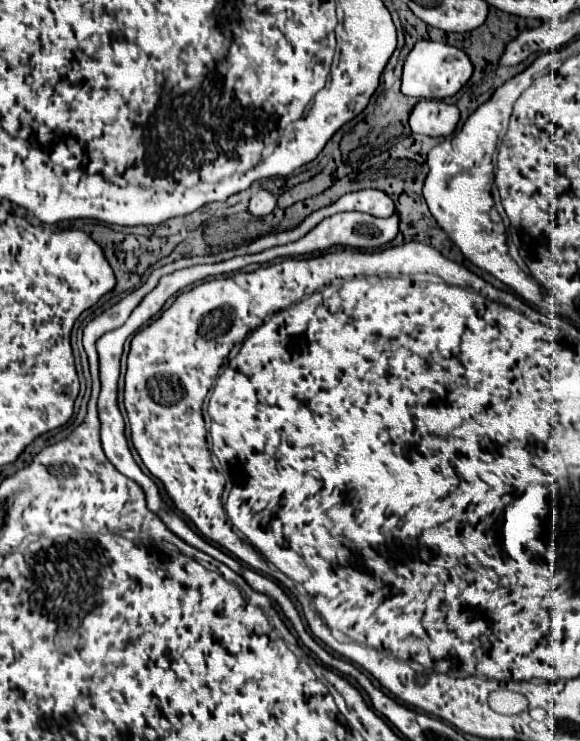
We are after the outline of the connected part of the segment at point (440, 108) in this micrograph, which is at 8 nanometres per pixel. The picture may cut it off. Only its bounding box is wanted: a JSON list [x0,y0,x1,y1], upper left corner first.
[409,99,459,137]

